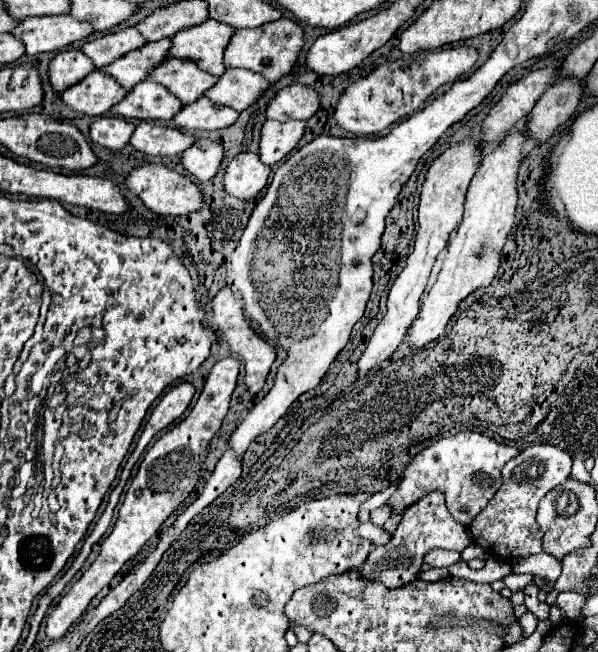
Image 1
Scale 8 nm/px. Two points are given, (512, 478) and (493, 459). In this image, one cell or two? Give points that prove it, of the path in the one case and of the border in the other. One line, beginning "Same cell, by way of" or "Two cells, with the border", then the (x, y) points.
Two cells, with the border (469, 526), (474, 517), (486, 507), (492, 500), (492, 497), (498, 492), (502, 484), (502, 467), (510, 459), (516, 457), (519, 451)

